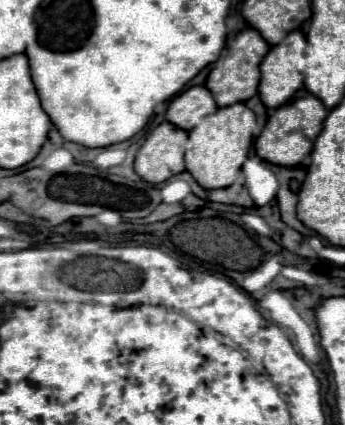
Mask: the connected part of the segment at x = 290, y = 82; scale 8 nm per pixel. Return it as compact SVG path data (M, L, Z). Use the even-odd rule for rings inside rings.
M287 44L273 46L261 62L259 96L267 108L287 104L303 86L303 76L297 70L297 56Z

